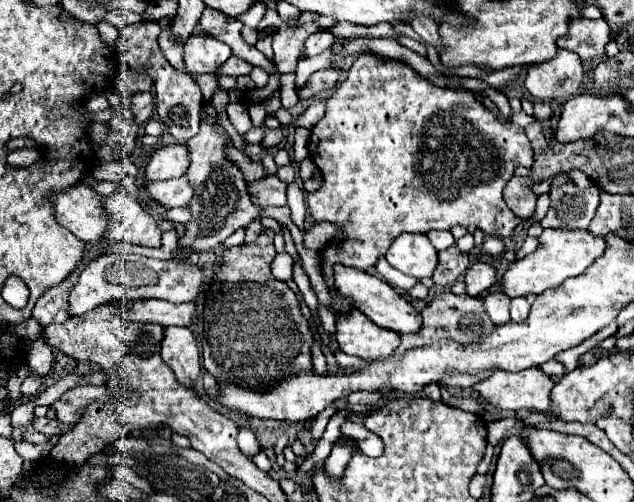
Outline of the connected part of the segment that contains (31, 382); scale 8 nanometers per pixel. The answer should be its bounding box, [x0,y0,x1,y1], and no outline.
[21,371,43,397]

